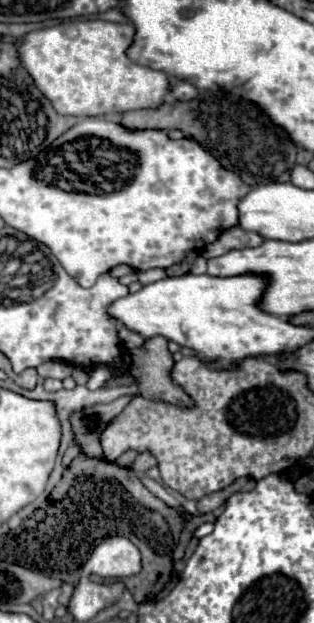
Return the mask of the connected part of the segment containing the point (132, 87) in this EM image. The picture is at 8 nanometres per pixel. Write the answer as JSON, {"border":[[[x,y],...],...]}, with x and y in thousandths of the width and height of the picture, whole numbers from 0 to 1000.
{"border":[[[220,32],[220,35],[194,35],[182,42],[162,42],[162,45],[131,45],[131,48],[105,48],[105,51],[86,51],[61,74],[54,74],[54,83],[61,83],[61,100],[67,106],[92,116],[92,122],[105,125],[111,138],[131,144],[131,151],[169,167],[169,173],[194,183],[220,183],[220,186],[373,186],[373,180],[404,180],[411,173],[487,173],[487,167],[513,167],[519,154],[538,148],[538,125],[519,119],[519,116],[500,116],[500,112],[481,112],[481,109],[462,109],[462,106],[443,106],[443,103],[424,103],[424,96],[411,96],[398,90],[398,77],[411,77],[411,71],[424,67],[424,51],[430,45],[417,39],[366,39],[366,35],[334,35],[334,32]]]}

